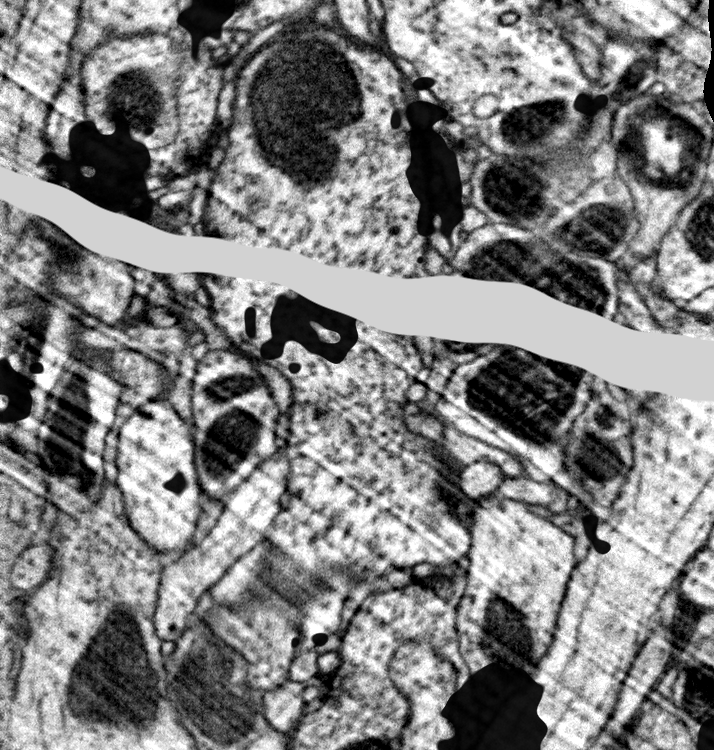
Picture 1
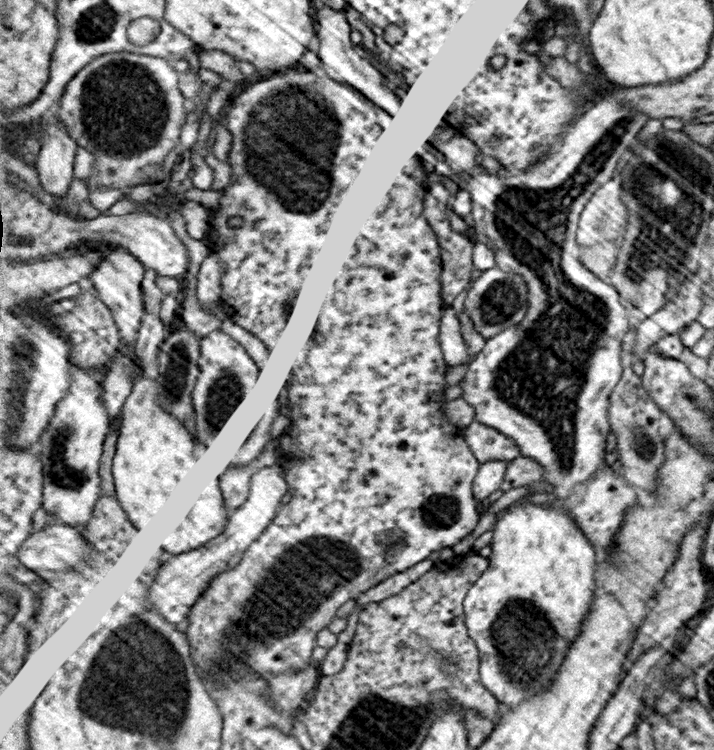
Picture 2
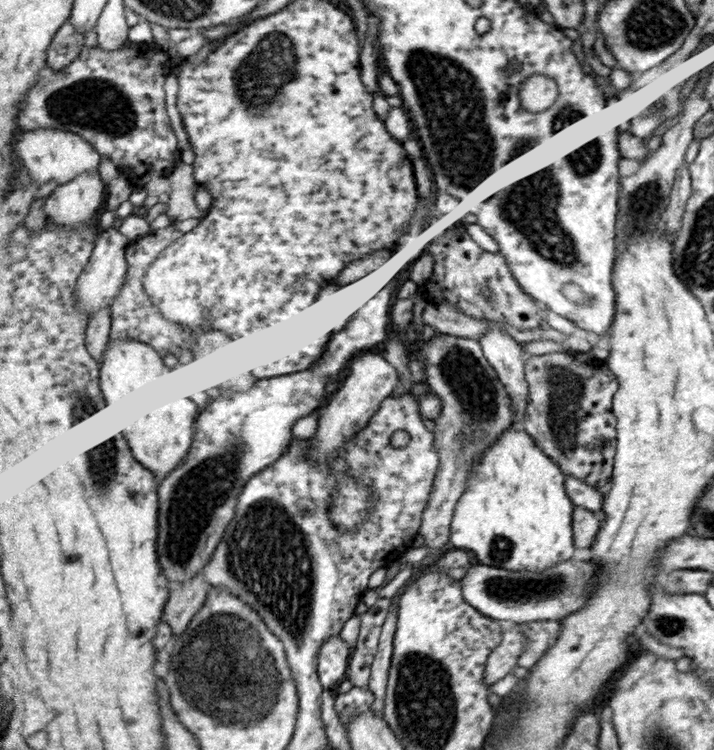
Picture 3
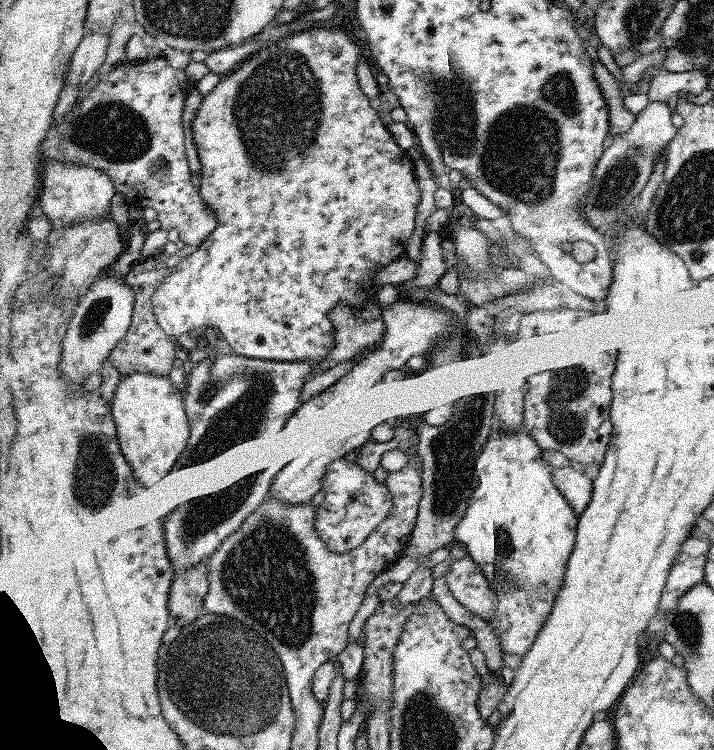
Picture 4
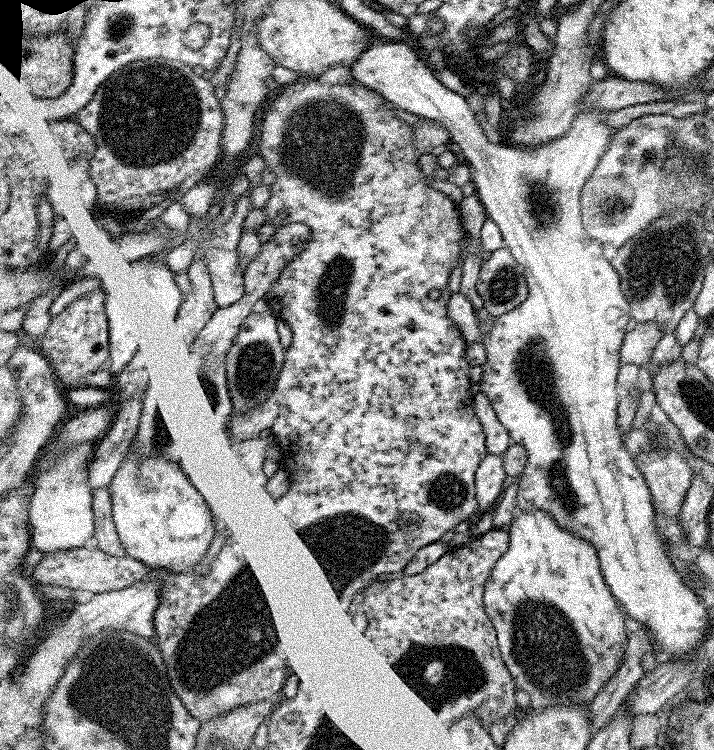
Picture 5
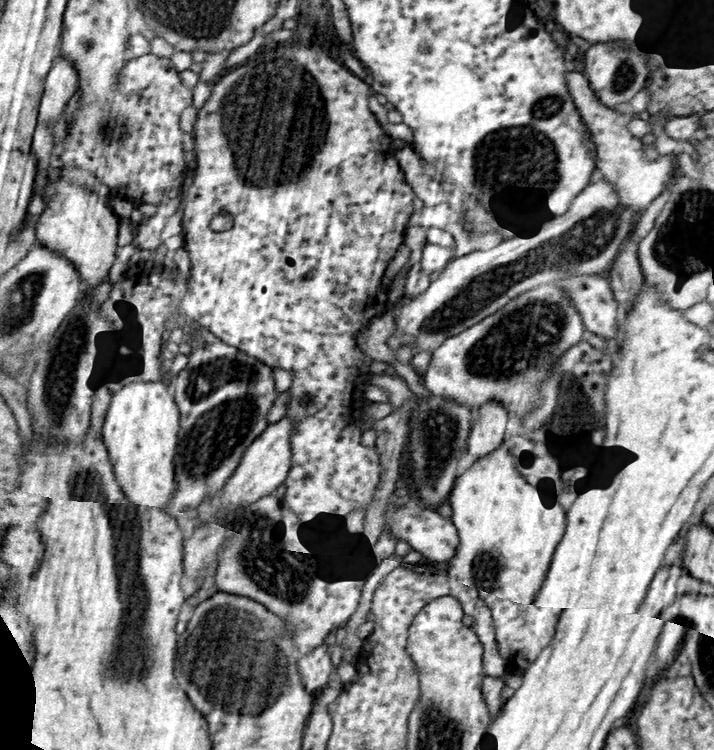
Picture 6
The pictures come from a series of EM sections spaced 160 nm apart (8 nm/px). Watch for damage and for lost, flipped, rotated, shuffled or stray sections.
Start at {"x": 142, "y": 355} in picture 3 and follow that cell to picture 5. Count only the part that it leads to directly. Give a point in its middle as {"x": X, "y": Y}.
{"x": 164, "y": 523}

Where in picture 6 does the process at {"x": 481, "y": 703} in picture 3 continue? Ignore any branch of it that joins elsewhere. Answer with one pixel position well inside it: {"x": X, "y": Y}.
{"x": 453, "y": 716}

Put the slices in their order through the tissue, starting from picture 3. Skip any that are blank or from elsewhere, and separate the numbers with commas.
3, 4, 6, 1, 2, 5

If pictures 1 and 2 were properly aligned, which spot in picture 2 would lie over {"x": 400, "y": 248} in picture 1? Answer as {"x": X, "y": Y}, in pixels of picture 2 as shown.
{"x": 404, "y": 287}

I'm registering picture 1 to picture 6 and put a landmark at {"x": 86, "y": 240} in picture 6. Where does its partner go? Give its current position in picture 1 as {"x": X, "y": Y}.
{"x": 94, "y": 266}

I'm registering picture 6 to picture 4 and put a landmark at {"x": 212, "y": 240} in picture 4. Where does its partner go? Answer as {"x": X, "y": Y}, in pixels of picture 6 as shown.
{"x": 202, "y": 240}

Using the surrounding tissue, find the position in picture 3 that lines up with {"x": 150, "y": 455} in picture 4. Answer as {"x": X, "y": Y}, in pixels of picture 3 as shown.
{"x": 159, "y": 464}

